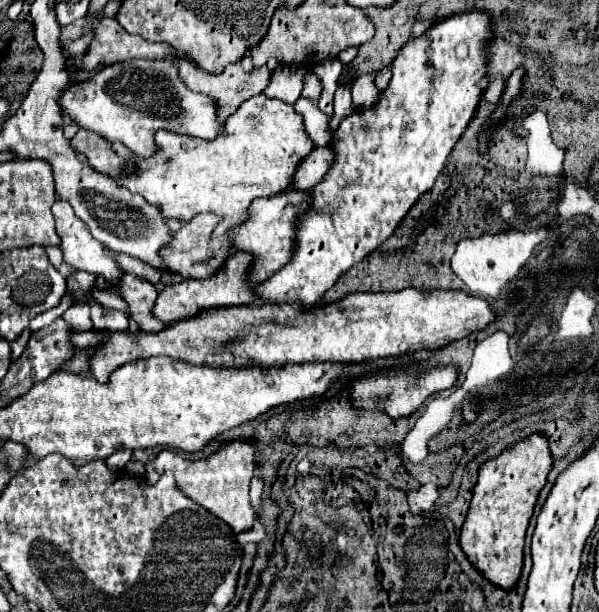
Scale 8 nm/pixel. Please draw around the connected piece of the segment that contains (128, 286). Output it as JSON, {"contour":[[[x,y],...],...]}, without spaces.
{"contour":[[[135,274],[121,276],[121,284],[109,284],[109,280],[99,278],[99,290],[117,292],[127,302],[131,318],[139,324],[141,332],[161,332],[167,326],[153,316],[153,306],[157,300],[155,288]]]}

